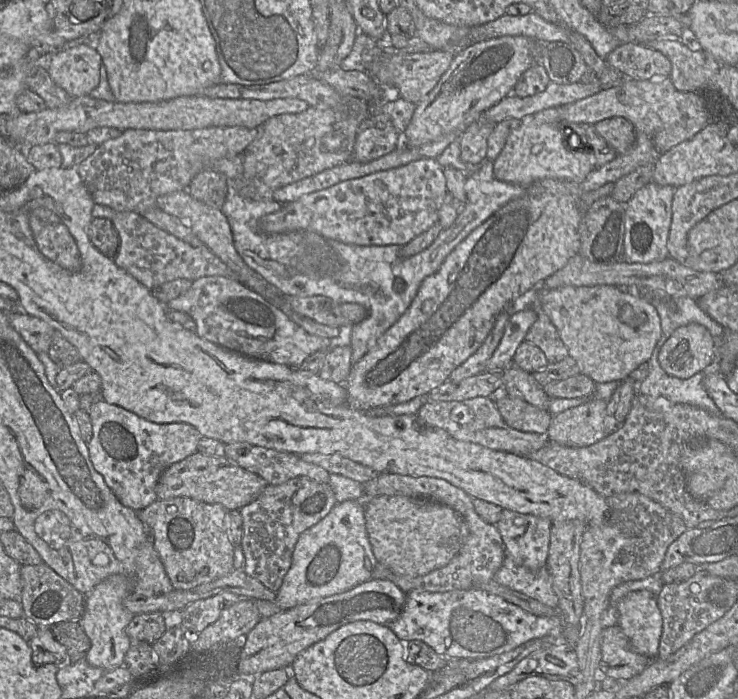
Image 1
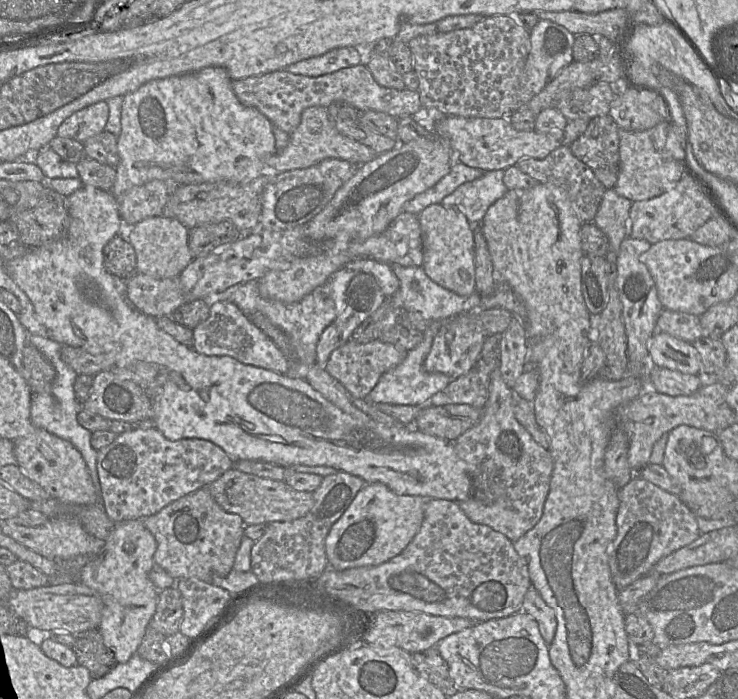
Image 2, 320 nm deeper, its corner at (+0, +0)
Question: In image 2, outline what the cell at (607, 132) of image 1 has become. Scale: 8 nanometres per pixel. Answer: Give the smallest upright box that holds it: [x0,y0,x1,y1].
[571,114,619,190]

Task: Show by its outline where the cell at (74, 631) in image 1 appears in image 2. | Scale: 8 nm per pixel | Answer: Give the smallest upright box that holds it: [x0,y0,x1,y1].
[71,630,117,679]

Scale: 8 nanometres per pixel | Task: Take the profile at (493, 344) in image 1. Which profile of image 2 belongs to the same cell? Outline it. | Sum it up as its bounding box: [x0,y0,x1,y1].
[427,349,499,409]

